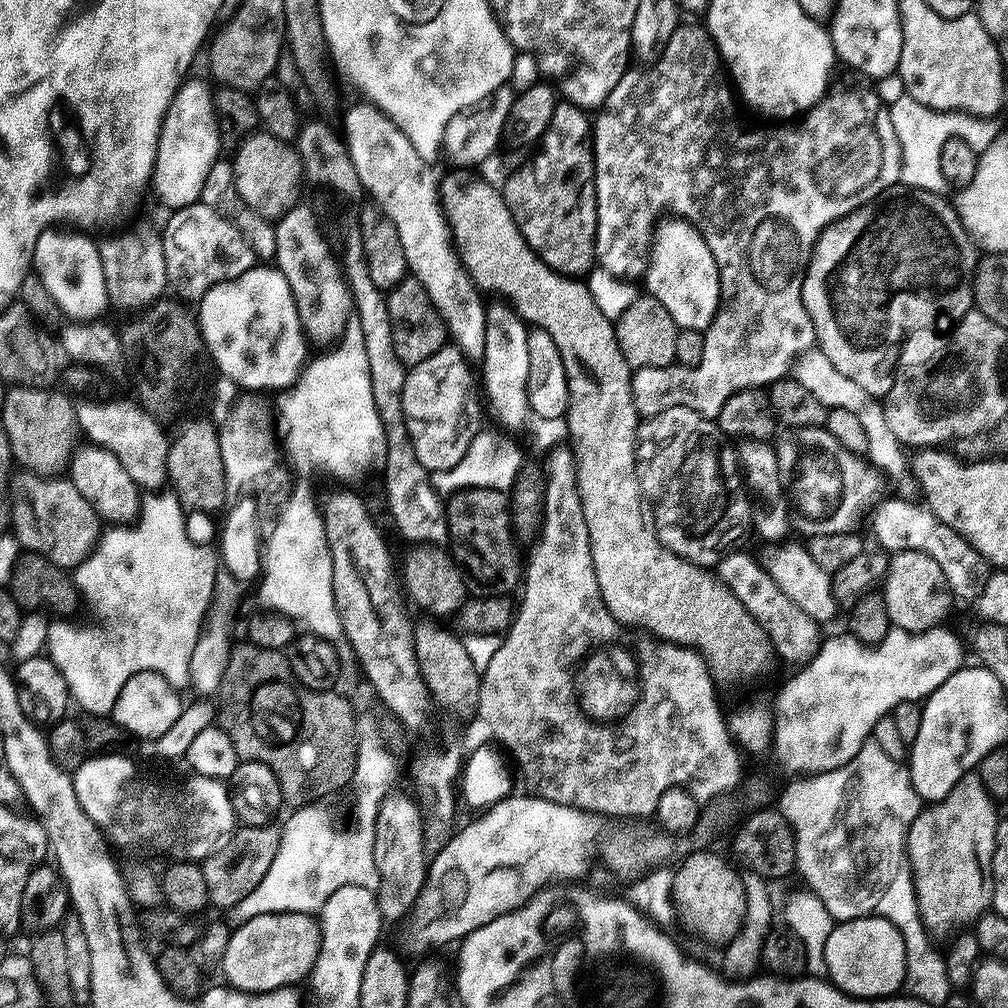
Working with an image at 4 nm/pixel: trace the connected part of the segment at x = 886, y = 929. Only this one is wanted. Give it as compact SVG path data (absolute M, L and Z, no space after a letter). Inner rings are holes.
M864 916L837 923L825 946L829 981L859 999L890 998L901 991L907 972L905 940L884 916Z

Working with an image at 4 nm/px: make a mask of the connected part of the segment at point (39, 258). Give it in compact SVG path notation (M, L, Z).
M49 230L43 232L32 250L34 274L42 286L50 290L50 298L58 302L61 313L72 322L95 321L103 317L104 310L109 307L100 249L97 241L87 240L84 236L87 235L72 230Z

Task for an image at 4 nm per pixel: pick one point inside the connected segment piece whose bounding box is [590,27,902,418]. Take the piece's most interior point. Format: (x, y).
(672, 140)

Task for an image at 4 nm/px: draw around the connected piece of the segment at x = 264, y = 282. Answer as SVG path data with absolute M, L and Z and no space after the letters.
M257 266L233 280L222 280L200 297L198 307L200 334L204 337L207 355L212 355L222 375L242 384L246 390L258 390L264 384L268 388L288 388L296 383L305 367L309 345L300 326L292 291L279 268Z

